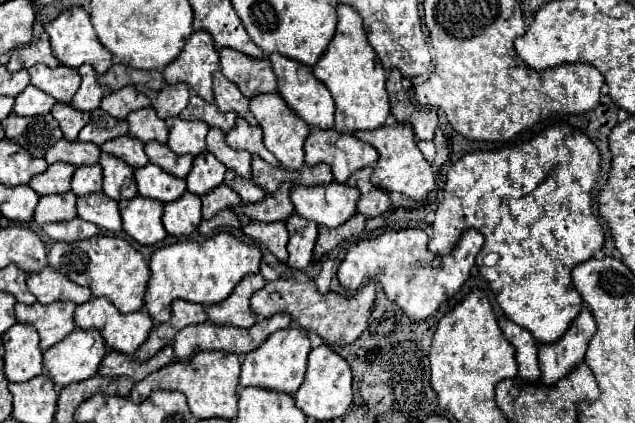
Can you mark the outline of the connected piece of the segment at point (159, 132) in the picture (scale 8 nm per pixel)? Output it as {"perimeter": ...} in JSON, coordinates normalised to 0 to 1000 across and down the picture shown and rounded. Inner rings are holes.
{"perimeter":[[[222,255],[213,260],[200,274],[203,288],[203,317],[219,326],[222,336],[235,336],[235,331],[247,331],[247,336],[263,336],[266,307],[260,298],[260,288],[254,279],[247,279],[241,255]]]}

